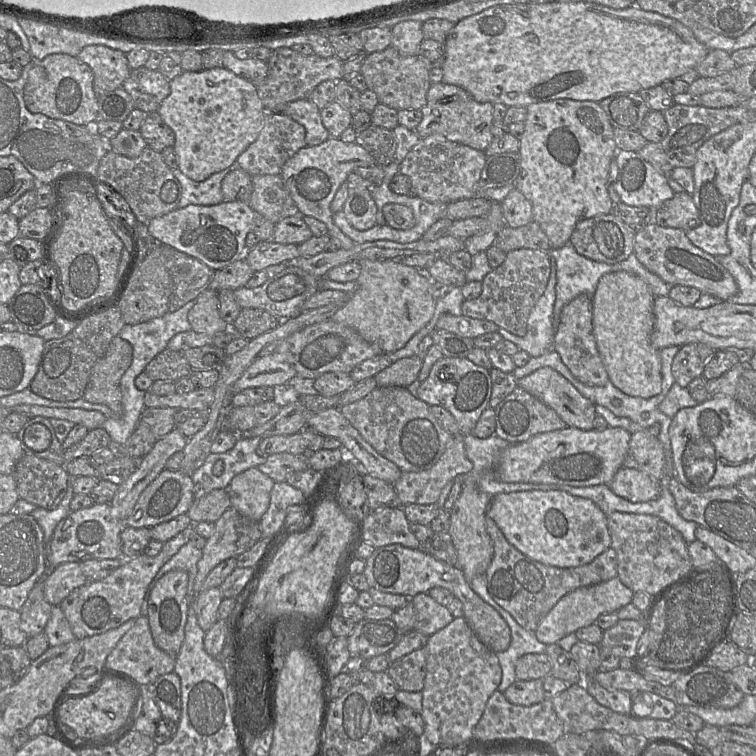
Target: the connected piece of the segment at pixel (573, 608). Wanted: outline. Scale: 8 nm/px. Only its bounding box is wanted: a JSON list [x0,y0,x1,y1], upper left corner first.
[535,577,634,645]

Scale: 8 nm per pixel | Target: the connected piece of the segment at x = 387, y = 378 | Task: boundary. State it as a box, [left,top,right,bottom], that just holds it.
[374,355,422,387]

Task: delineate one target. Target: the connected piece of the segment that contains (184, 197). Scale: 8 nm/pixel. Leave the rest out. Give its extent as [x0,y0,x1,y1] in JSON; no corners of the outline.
[170,163,240,208]

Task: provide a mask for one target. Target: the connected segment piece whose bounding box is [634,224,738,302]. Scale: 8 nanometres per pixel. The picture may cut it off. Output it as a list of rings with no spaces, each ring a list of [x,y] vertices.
[[[648,224],[635,231],[634,254],[639,262],[651,273],[668,285],[688,286],[727,302],[738,292],[733,276],[718,260],[692,244],[685,231]]]

